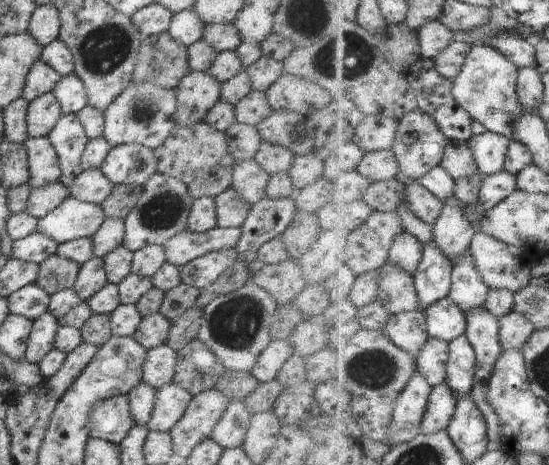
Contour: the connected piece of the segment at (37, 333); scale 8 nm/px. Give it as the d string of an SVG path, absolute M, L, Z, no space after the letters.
M50 312L42 314L40 319L34 321L23 358L34 365L38 365L48 352L55 349L55 335L59 326L57 319Z

